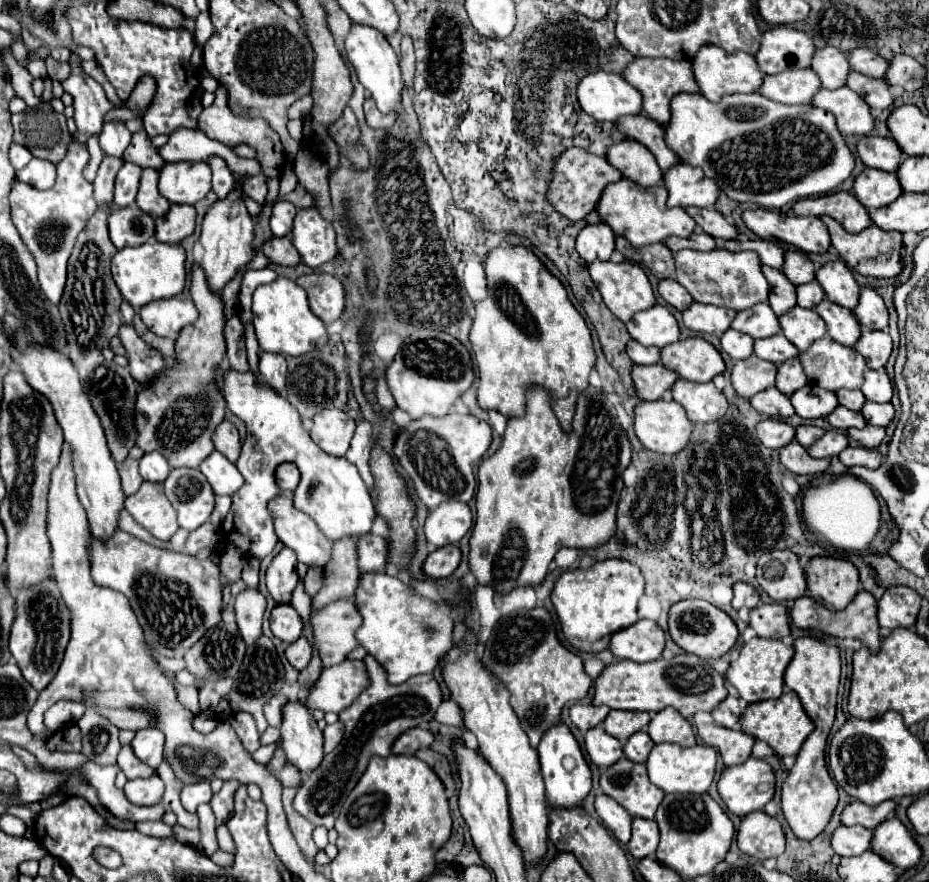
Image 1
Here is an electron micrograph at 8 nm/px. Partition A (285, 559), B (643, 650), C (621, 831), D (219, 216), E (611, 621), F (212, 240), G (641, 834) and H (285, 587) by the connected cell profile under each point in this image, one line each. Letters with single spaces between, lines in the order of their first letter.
A H
B
C
D F
E
G

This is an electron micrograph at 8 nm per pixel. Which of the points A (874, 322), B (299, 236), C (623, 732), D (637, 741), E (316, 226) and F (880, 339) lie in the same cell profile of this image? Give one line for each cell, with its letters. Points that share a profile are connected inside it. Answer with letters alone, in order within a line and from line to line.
A
B E
C
D
F

